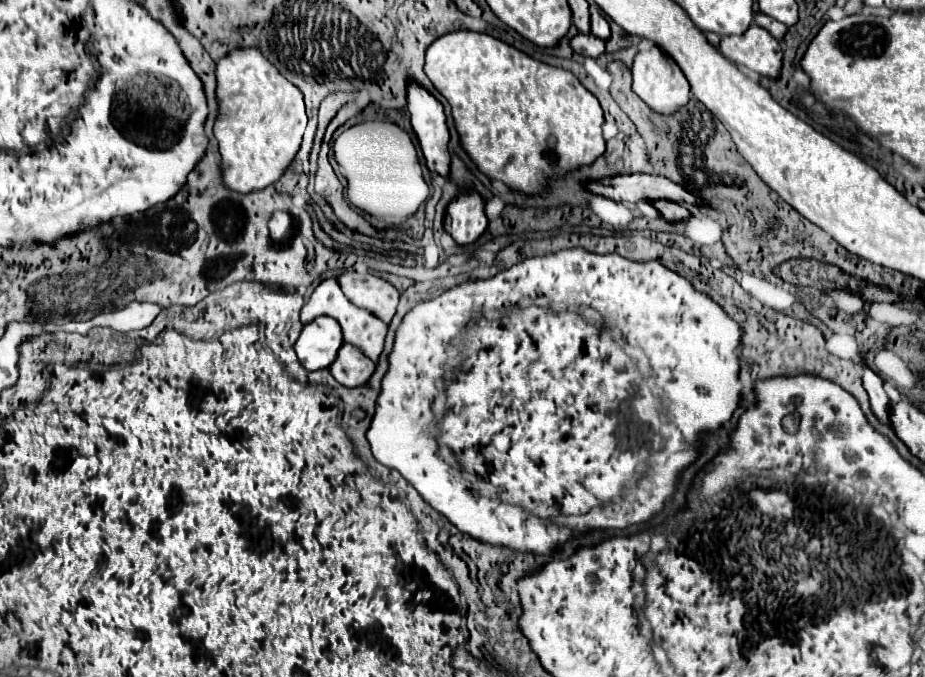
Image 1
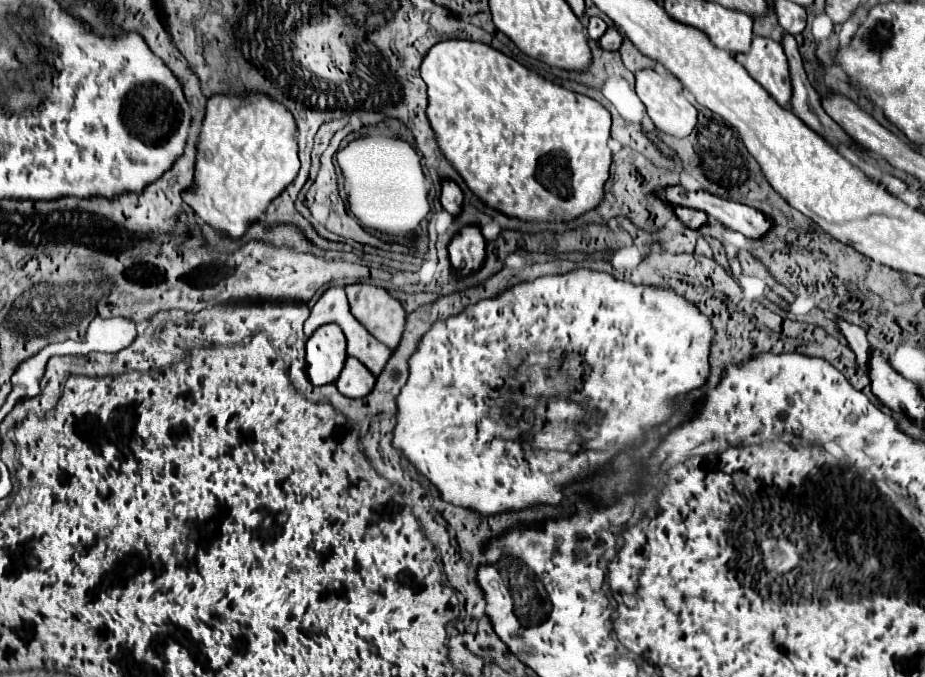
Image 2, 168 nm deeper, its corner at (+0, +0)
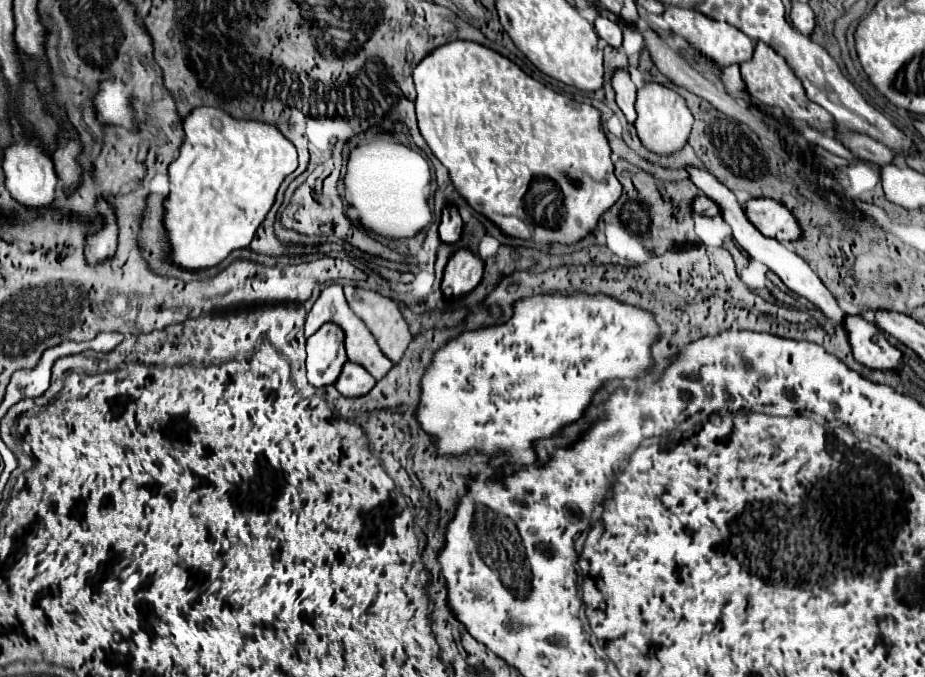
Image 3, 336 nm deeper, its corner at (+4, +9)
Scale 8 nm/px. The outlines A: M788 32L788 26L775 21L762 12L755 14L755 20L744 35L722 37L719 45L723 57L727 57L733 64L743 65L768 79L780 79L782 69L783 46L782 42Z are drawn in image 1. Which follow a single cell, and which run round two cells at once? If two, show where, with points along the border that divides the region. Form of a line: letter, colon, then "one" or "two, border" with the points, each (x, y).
A: two, border (753, 23), (765, 28), (781, 43)

